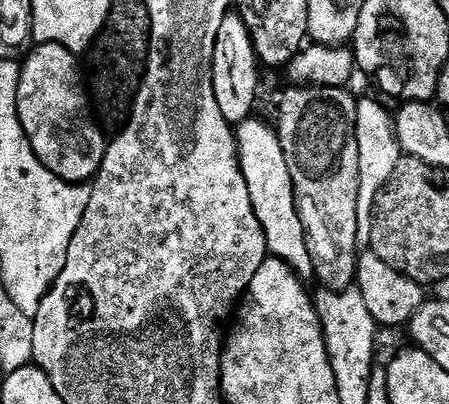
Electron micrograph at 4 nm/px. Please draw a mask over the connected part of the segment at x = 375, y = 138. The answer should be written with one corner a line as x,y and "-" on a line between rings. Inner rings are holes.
357,98
357,143
359,144
359,228
357,245
371,247
371,228
375,217
375,207
381,189
391,180
395,164
403,156
401,145
397,142
397,127
392,113
388,114
373,98

